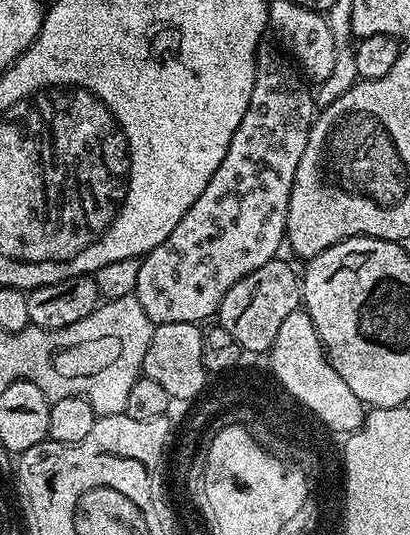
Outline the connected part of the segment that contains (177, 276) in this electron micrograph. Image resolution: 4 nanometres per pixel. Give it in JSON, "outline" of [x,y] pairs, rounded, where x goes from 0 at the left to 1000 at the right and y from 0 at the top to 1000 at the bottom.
{"outline":[[[654,77],[637,79],[634,90],[624,93],[620,174],[610,174],[610,196],[600,204],[600,219],[590,219],[590,234],[580,234],[580,241],[561,264],[561,279],[551,279],[551,293],[541,293],[541,308],[532,308],[532,316],[522,316],[522,331],[512,331],[502,353],[493,353],[493,368],[483,368],[483,376],[473,376],[473,383],[463,383],[463,391],[454,391],[454,406],[444,406],[444,413],[434,413],[434,421],[424,421],[424,436],[415,436],[415,443],[405,443],[405,450],[395,450],[395,458],[385,458],[363,477],[341,484],[337,533],[327,550],[337,570],[346,570],[346,578],[356,578],[356,593],[366,593],[366,600],[376,607],[415,600],[495,606],[507,600],[498,596],[512,594],[515,589],[520,594],[534,583],[541,555],[551,555],[561,533],[580,533],[580,525],[590,525],[590,518],[600,518],[600,510],[620,510],[620,503],[632,503],[634,497],[649,495],[649,488],[671,484],[685,475],[683,460],[690,464],[698,454],[693,430],[698,428],[707,353],[717,346],[717,323],[727,323],[727,301],[737,301],[737,286],[751,269],[751,250],[766,221],[761,200],[766,202],[763,172],[756,168],[754,157],[737,146],[734,135],[717,123],[715,112],[680,86],[661,88]]]}

